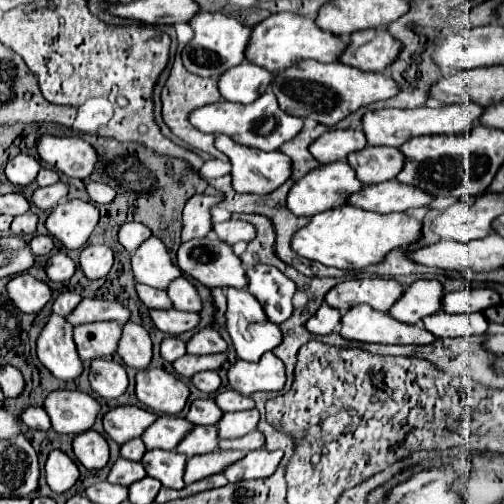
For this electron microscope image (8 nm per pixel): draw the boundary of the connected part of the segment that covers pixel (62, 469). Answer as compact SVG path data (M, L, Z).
M51 451L49 453L45 471L47 471L47 475L45 475L47 485L51 487L53 493L69 491L79 479L77 465L63 451Z

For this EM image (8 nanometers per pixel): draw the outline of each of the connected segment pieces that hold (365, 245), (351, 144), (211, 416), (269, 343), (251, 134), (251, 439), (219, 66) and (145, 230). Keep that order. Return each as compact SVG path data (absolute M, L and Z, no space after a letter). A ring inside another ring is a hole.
M345 205L333 211L313 215L309 223L295 233L293 249L305 259L323 263L327 267L337 267L345 271L361 271L369 265L383 263L387 253L395 249L405 249L423 237L421 221L407 213L373 213L363 211L353 205Z
M335 129L325 133L323 137L319 137L313 145L311 145L311 153L315 155L315 159L321 165L339 161L339 159L347 159L349 153L353 151L361 151L367 145L367 137L363 135L363 131L355 131L355 129Z
M197 399L191 403L187 419L193 425L217 425L223 417L223 411L217 407L213 399Z
M227 289L227 311L225 311L225 327L227 327L227 333L233 341L233 347L239 355L239 359L243 361L259 361L263 353L267 351L273 351L281 341L283 341L283 335L281 335L281 329L279 325L271 323L259 301L247 291L247 289Z
M271 91L263 93L255 103L243 105L243 103L231 103L231 101L219 101L205 107L195 109L189 115L189 121L195 129L203 133L223 133L229 135L235 143L259 147L263 151L275 151L283 143L287 143L291 137L295 137L303 129L303 119L287 115L283 109L279 109L279 103Z
M251 431L247 433L245 437L239 437L239 439L225 439L219 443L219 449L241 449L241 451L255 451L255 449L261 449L265 445L265 439L259 431Z
M207 11L197 13L189 25L193 27L195 37L189 41L189 45L181 53L183 65L187 71L191 71L199 77L219 79L219 75L223 75L223 71L247 61L245 49L247 49L249 37L251 37L251 29L247 25L243 25L237 19L227 17L223 13L207 13Z
M131 221L131 223L125 223L125 225L119 229L119 243L121 243L129 253L133 253L133 251L137 251L139 245L145 243L151 235L153 235L153 233L151 233L149 227L145 227L143 223Z

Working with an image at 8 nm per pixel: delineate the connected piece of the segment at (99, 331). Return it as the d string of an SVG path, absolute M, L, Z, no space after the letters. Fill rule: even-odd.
M99 321L75 327L75 343L83 361L109 357L121 339L121 327L115 321Z

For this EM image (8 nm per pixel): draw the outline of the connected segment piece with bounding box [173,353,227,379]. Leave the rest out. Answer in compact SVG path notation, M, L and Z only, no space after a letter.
M219 353L219 355L203 355L203 357L195 357L195 355L183 355L181 359L177 359L173 363L175 371L181 375L181 377L187 377L191 379L191 375L199 373L199 371L217 371L223 363L225 363L227 355L225 353Z

